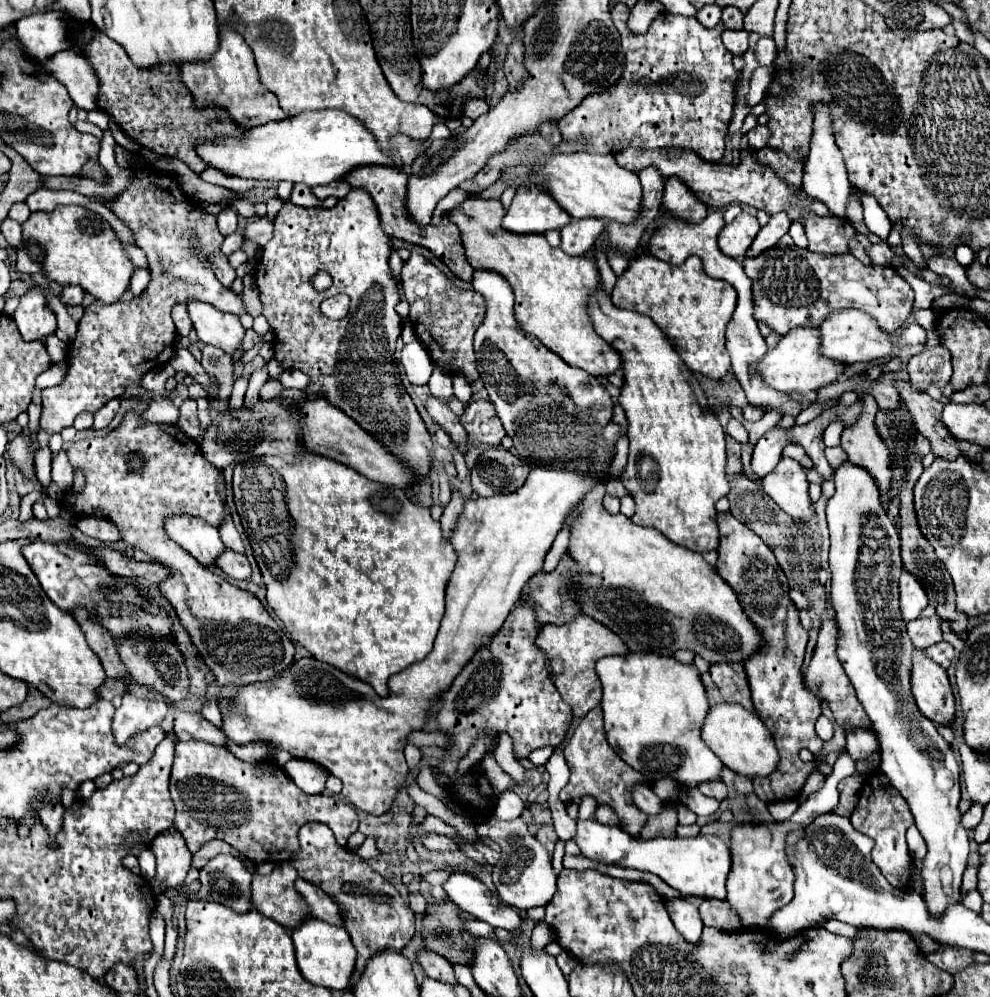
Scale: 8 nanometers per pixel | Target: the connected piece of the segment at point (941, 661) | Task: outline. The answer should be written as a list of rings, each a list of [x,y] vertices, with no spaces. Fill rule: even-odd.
[[[944,640],[930,647],[926,647],[924,653],[926,653],[926,657],[932,657],[932,661],[936,661],[936,663],[938,663],[940,667],[944,667],[944,669],[950,667],[955,657],[953,646]]]

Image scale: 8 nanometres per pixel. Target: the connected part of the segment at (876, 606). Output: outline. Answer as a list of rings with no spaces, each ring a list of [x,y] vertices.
[[[846,461],[844,465],[840,465],[840,467],[836,469],[836,473],[834,473],[834,483],[836,483],[836,493],[834,493],[834,497],[832,497],[832,499],[828,501],[828,505],[826,505],[826,515],[828,515],[828,529],[830,529],[830,541],[832,541],[832,545],[830,545],[830,573],[832,573],[832,579],[830,579],[830,583],[832,583],[830,599],[832,599],[832,607],[834,607],[834,611],[836,611],[834,621],[836,621],[836,627],[838,627],[838,649],[836,649],[836,653],[838,653],[838,659],[840,659],[844,671],[848,673],[848,677],[850,677],[854,689],[856,689],[856,695],[858,695],[860,705],[864,707],[868,719],[872,721],[872,731],[874,731],[874,735],[876,735],[878,741],[880,741],[880,755],[882,755],[882,759],[880,759],[880,769],[888,775],[890,783],[892,783],[892,785],[900,791],[900,795],[906,799],[906,803],[908,803],[908,807],[910,807],[910,811],[912,811],[912,815],[914,815],[914,819],[916,819],[916,827],[918,827],[920,835],[924,837],[924,841],[926,841],[926,845],[928,845],[928,853],[926,853],[926,857],[924,857],[924,861],[922,861],[922,871],[920,871],[920,877],[922,877],[922,897],[924,897],[924,903],[926,903],[926,907],[928,907],[928,913],[930,913],[932,917],[934,917],[934,915],[944,915],[944,911],[946,911],[950,905],[954,905],[954,903],[960,901],[962,873],[964,873],[964,869],[966,869],[968,841],[970,841],[970,837],[968,837],[968,833],[964,831],[964,827],[960,827],[960,815],[962,815],[962,813],[958,811],[958,801],[960,801],[960,783],[958,783],[958,775],[960,775],[960,769],[958,769],[958,763],[956,763],[956,759],[954,759],[954,753],[952,753],[950,745],[942,739],[942,735],[938,733],[936,725],[920,713],[920,709],[916,707],[916,701],[914,701],[914,697],[912,697],[910,675],[912,675],[912,651],[914,651],[914,645],[912,645],[912,641],[908,639],[906,623],[904,623],[904,619],[902,619],[902,615],[900,615],[898,579],[900,579],[900,573],[902,573],[902,559],[900,559],[900,539],[898,539],[898,533],[896,533],[896,529],[894,529],[894,523],[892,523],[892,521],[888,519],[888,515],[882,511],[882,507],[880,507],[880,493],[876,493],[876,483],[874,483],[874,479],[872,479],[862,467],[856,467],[856,465],[852,465],[850,461]]]

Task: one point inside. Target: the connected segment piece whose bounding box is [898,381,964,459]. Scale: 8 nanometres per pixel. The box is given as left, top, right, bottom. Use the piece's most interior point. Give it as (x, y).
(926, 412)

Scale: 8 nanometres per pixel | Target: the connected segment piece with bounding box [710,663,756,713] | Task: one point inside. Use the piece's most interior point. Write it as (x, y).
(730, 678)

